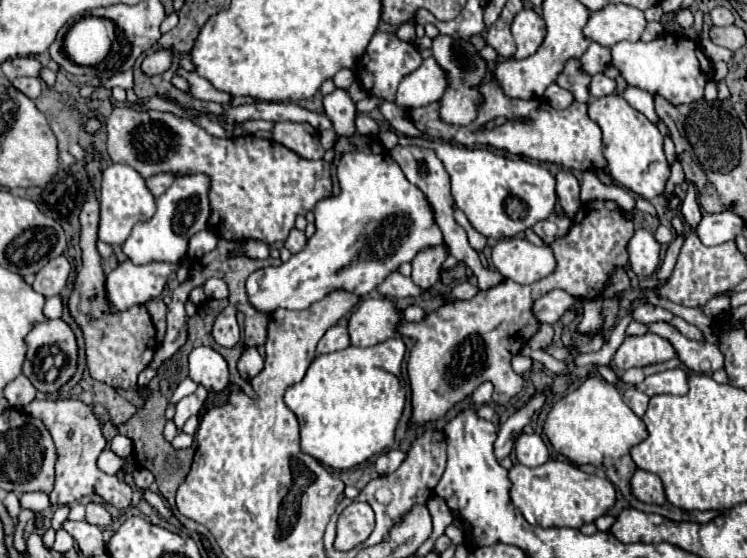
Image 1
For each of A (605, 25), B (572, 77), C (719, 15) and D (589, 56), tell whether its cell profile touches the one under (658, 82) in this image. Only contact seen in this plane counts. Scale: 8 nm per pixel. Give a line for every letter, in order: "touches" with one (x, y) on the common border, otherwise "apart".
A: touches (625, 40)
B: apart
C: apart
D: touches (611, 56)

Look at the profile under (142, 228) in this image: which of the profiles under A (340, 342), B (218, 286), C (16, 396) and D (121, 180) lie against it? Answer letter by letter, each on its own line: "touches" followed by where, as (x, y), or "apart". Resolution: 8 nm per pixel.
A: apart
B: apart
C: apart
D: touches (141, 221)

